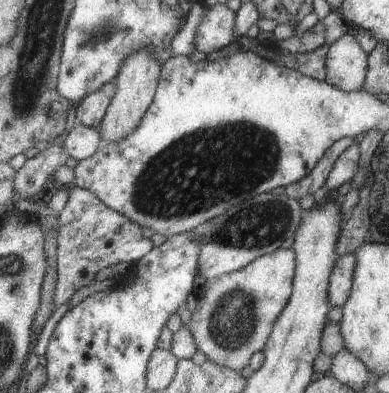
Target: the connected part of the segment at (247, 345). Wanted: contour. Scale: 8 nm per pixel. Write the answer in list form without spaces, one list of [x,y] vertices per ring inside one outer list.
[[[278,248],[238,271],[203,283],[195,295],[197,306],[187,329],[206,360],[238,373],[256,352],[264,349],[273,323],[290,297],[295,267],[293,249]]]

